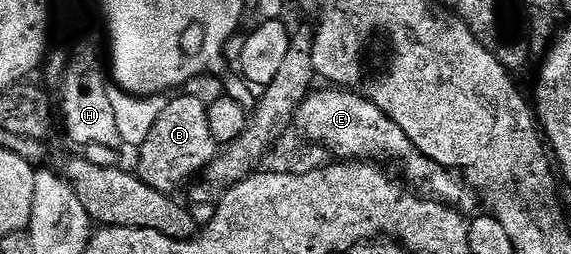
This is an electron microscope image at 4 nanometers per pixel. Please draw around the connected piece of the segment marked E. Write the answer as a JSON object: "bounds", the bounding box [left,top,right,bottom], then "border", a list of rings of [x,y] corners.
{"bounds":[294,87,480,215],"border":[[[343,87],[323,88],[327,89],[316,88],[307,94],[307,98],[299,104],[299,110],[295,112],[294,124],[297,129],[299,125],[300,131],[309,140],[316,141],[319,145],[324,145],[335,156],[332,158],[342,159],[344,162],[369,161],[372,163],[387,163],[383,161],[387,161],[392,157],[393,160],[399,161],[404,175],[416,185],[414,188],[422,191],[428,198],[442,201],[444,205],[450,205],[452,209],[457,209],[464,215],[474,214],[476,212],[474,209],[480,208],[480,198],[470,185],[460,180],[452,170],[433,163],[424,153],[417,151],[415,144],[405,135],[405,131],[401,131],[401,127],[397,127],[397,123],[393,123],[393,119],[389,119],[389,115],[382,113],[366,96],[358,97],[355,91],[348,91]]]}

